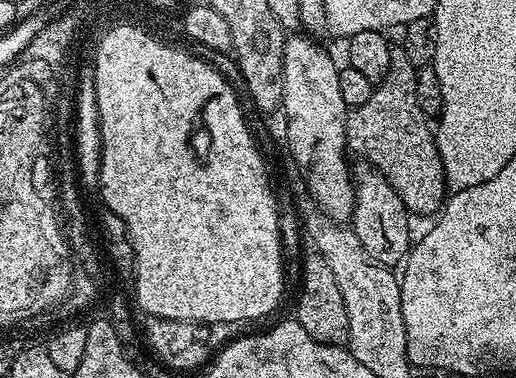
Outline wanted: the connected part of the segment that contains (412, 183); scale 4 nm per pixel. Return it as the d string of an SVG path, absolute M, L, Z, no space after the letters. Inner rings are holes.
M393 45L389 52L386 76L382 76L382 80L373 85L370 100L366 100L366 104L361 106L351 107L345 113L344 137L347 149L351 153L353 150L354 153L360 154L356 156L370 163L378 172L382 172L382 176L390 184L390 188L394 188L394 192L398 192L398 196L404 207L408 209L409 215L432 213L435 215L446 201L444 169L436 147L433 127L418 104L418 96L416 95L417 69L418 67L406 56L403 45Z

